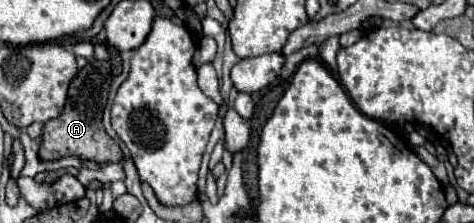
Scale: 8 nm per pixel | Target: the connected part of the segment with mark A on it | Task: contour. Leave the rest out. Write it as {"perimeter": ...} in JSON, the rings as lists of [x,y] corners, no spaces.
{"perimeter":[[[91,59],[83,69],[77,71],[77,75],[69,85],[63,113],[57,119],[47,121],[43,125],[43,141],[39,145],[41,161],[55,161],[61,157],[75,155],[79,159],[95,161],[101,165],[101,163],[117,163],[123,159],[119,145],[105,133],[105,127],[101,125],[109,85],[111,85],[111,67],[105,61]]]}

